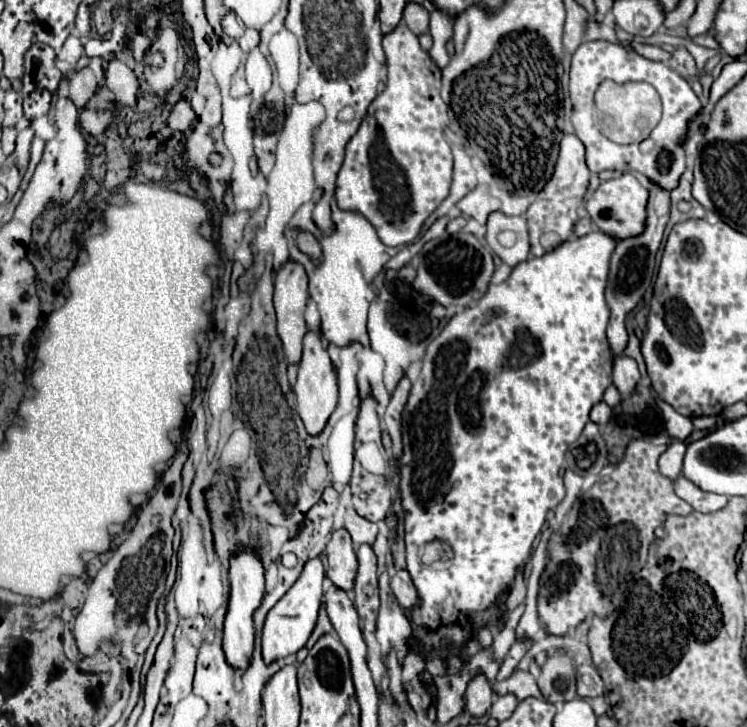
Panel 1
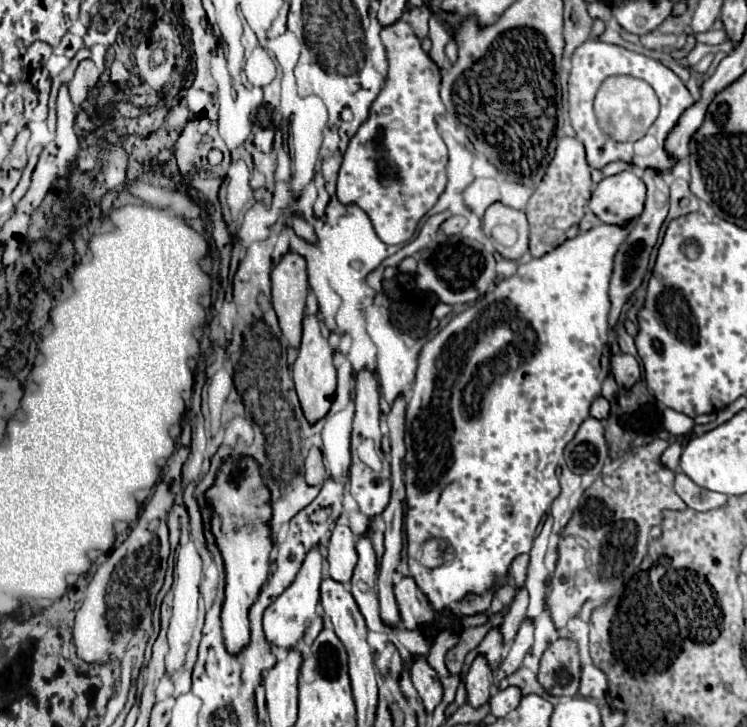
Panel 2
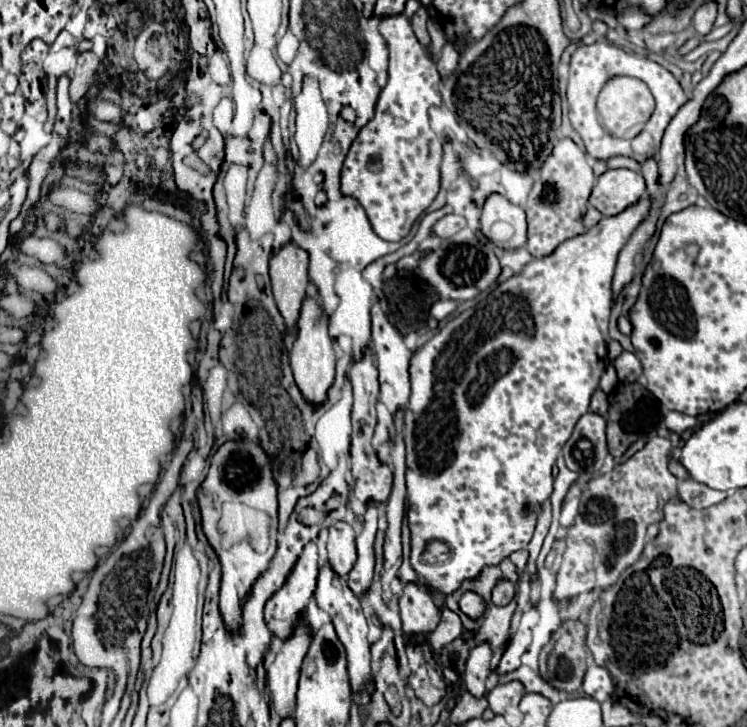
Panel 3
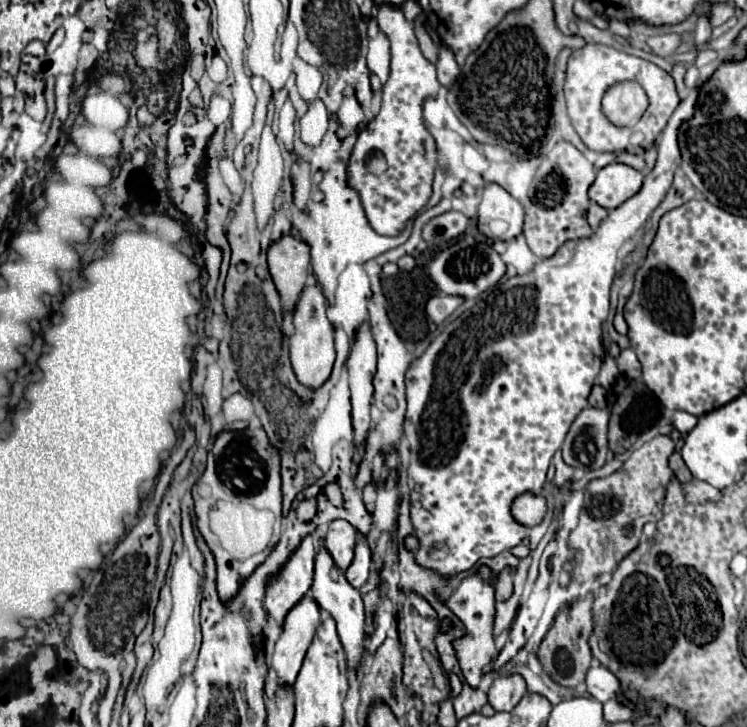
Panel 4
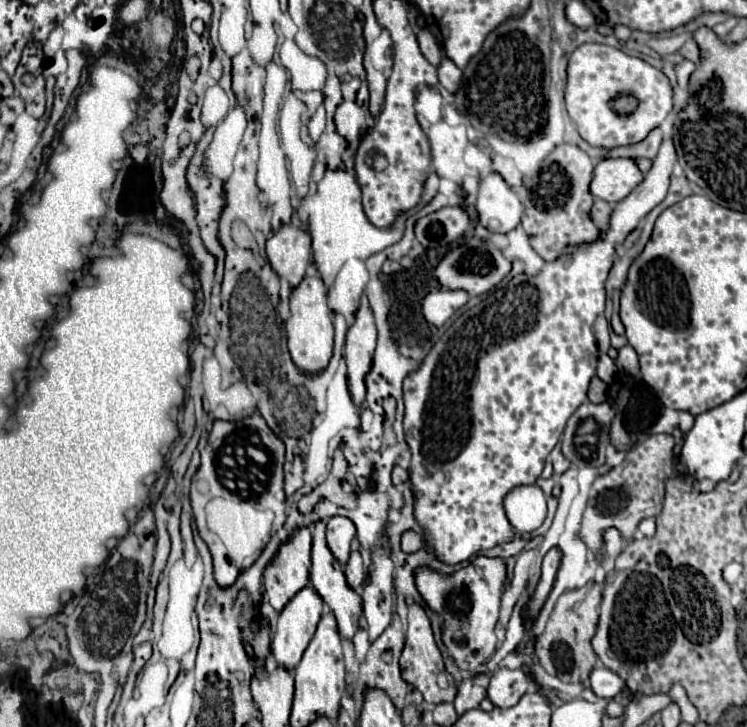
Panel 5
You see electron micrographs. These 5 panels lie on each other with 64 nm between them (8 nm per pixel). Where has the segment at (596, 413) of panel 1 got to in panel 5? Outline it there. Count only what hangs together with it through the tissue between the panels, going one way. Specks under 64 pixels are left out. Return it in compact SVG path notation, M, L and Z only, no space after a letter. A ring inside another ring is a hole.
M594 378L590 382L590 390L588 390L588 400L594 404L602 404L606 402L606 384L600 378Z

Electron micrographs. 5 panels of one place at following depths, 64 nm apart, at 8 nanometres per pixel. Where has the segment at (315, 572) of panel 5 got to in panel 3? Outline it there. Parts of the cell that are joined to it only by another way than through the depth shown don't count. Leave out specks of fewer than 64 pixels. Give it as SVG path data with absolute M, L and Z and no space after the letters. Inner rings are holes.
M330 566L320 570L318 576L318 586L316 586L316 594L314 594L316 604L326 610L332 618L332 624L336 628L336 634L340 638L340 642L346 648L348 654L348 674L350 674L350 684L352 684L352 694L354 694L354 702L364 708L364 700L368 700L368 680L372 680L372 668L370 668L370 644L366 640L368 634L368 624L360 606L360 600L354 596L354 592L348 588L348 580L336 576Z

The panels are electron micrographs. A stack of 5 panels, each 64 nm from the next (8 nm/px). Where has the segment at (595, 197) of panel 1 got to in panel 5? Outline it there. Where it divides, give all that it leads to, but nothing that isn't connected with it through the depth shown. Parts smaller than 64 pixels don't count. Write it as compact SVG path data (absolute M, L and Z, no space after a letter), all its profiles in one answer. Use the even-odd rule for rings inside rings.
M632 158L602 160L594 170L594 180L590 184L592 196L616 204L624 200L642 182L642 172Z

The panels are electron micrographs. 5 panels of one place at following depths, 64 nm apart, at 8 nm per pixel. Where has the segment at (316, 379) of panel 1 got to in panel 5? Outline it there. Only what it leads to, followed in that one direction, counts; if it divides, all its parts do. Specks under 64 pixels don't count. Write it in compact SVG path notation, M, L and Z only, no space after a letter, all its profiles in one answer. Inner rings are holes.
M304 278L290 294L290 320L286 322L288 332L288 350L296 364L296 368L304 374L320 374L328 368L334 346L334 326L330 318L330 310L326 304L326 286L324 282L314 278Z

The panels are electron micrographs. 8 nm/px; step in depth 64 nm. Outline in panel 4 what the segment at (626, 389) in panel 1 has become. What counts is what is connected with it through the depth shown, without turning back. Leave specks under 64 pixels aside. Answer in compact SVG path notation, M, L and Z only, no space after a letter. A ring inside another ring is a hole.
M628 348L628 350L622 350L622 354L616 358L616 364L618 364L618 370L620 370L624 376L632 378L632 380L636 380L636 378L642 376L640 362L638 362L634 350L630 350L630 348Z

